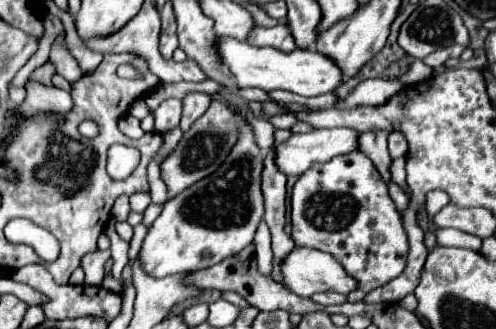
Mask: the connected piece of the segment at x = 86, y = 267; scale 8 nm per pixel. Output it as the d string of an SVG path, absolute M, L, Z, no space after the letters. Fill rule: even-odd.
M96 251L92 253L86 254L81 260L81 268L85 273L84 284L88 286L100 286L104 276L100 276L100 270L104 269L104 265L108 257L103 259L100 256L100 251ZM89 255L89 262L88 262Z

